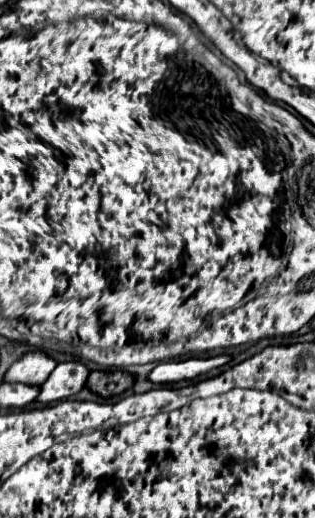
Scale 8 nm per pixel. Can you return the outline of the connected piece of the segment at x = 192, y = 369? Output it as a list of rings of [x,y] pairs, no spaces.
[[[217,355],[217,357],[207,357],[207,359],[199,359],[199,357],[191,357],[185,361],[167,361],[167,363],[159,363],[151,373],[149,373],[149,381],[155,385],[165,385],[165,383],[179,383],[179,381],[189,381],[197,375],[203,375],[215,367],[221,367],[229,361],[227,355]]]

